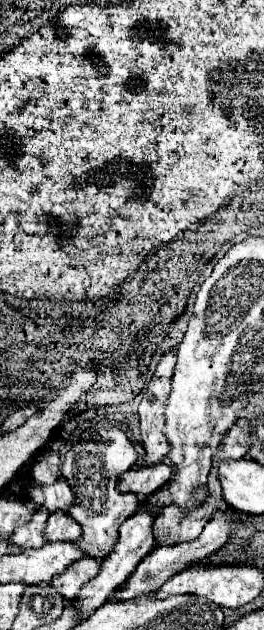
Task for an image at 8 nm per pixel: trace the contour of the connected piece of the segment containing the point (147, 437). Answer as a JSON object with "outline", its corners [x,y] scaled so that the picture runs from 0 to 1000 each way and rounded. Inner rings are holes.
{"outline":[[[667,556],[629,559],[576,597],[576,606],[538,632],[538,705],[553,711],[553,740],[606,737],[644,717],[644,702],[629,695],[629,632],[644,622],[644,600],[667,578]]]}

